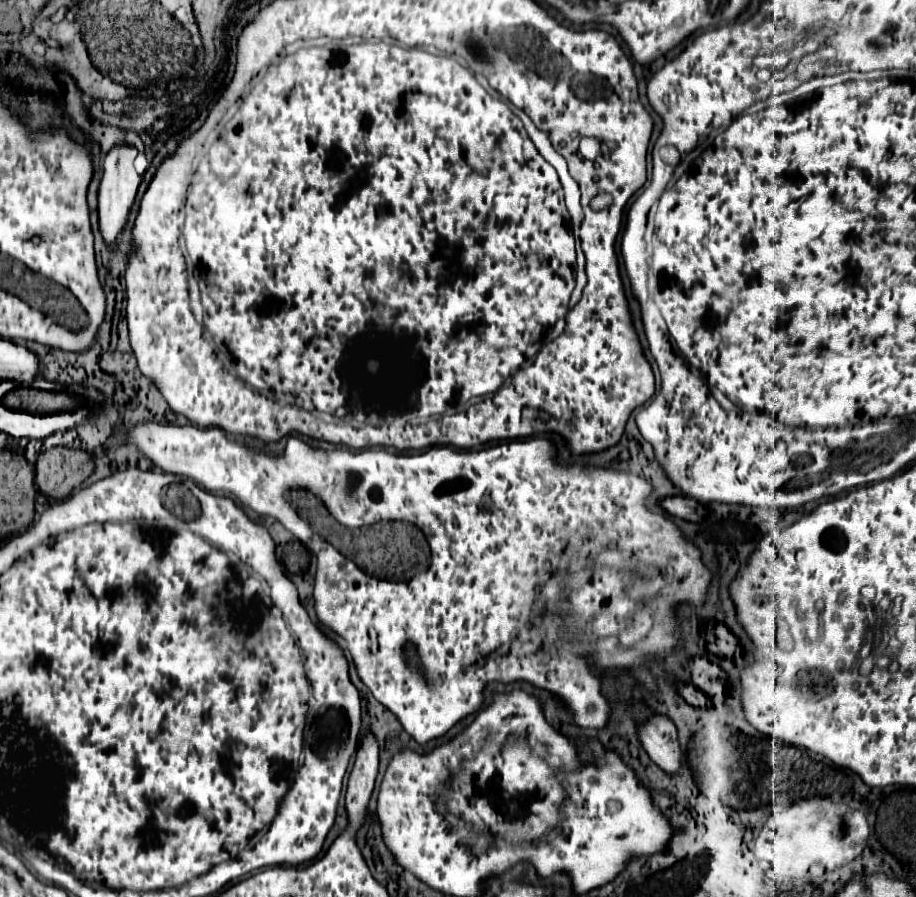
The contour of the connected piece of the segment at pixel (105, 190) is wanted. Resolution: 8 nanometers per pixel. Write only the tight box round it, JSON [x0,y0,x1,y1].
[98,144,142,248]

